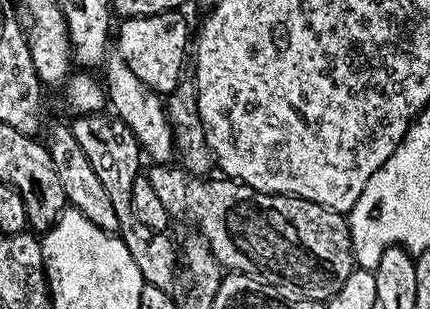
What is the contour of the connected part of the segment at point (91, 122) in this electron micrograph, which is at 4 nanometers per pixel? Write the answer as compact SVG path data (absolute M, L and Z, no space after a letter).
M113 113L78 115L75 120L72 126L76 141L80 141L84 157L88 157L100 185L104 185L112 200L118 222L117 234L124 241L128 253L132 253L132 261L136 261L136 269L140 269L143 284L169 288L170 282L176 279L176 243L169 239L169 234L148 229L148 225L143 225L136 213L132 213L132 181L136 181L141 168L138 166L144 160L144 152L138 146L132 129L128 129L128 125L124 125L124 121Z

